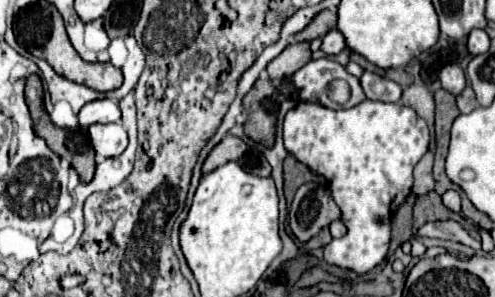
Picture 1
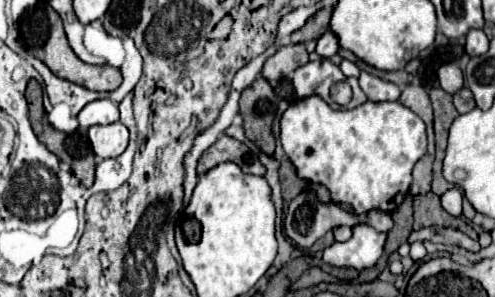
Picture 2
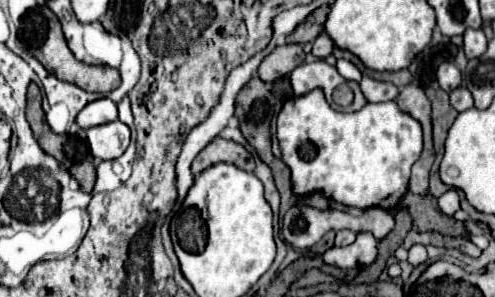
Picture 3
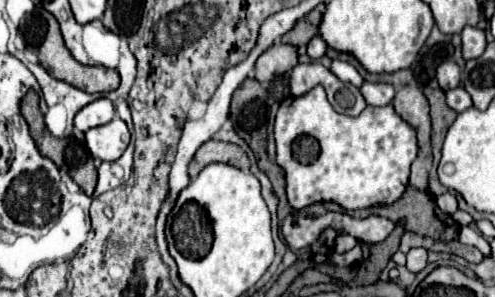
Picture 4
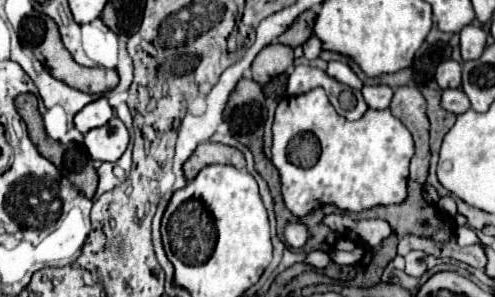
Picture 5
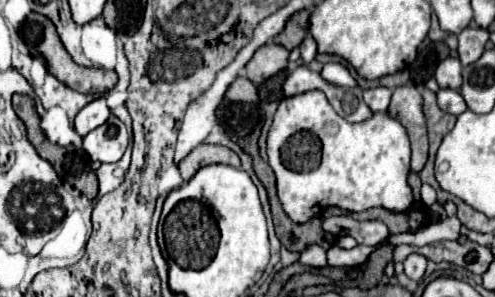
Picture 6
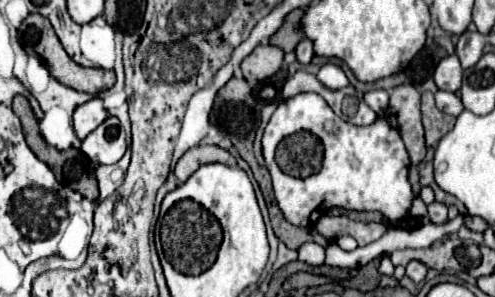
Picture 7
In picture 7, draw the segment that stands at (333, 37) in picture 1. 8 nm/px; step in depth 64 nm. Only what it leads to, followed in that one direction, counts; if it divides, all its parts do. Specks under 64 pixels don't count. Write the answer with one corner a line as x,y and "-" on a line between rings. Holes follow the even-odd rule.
302,38
300,42
298,42
298,46
296,46
296,60
300,62
300,64
308,64
310,60
312,60
312,56
314,56
314,52
312,52
312,42
308,40
308,38

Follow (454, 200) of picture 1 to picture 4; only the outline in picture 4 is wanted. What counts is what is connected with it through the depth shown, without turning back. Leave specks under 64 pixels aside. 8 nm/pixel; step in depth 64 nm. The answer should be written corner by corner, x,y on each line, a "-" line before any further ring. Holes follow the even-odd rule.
446,192
446,194
438,196
438,198
436,198
436,204
438,204
438,208
440,208
444,214
454,214
454,212
458,210
456,196
454,196
454,194
450,194
450,192

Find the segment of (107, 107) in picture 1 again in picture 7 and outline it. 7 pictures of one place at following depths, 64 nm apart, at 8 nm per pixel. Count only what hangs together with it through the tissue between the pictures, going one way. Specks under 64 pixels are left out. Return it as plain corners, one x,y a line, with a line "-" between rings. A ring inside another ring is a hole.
100,98
88,100
88,104
80,104
74,110
74,130
80,140
84,140
92,130
96,130
108,118
106,108

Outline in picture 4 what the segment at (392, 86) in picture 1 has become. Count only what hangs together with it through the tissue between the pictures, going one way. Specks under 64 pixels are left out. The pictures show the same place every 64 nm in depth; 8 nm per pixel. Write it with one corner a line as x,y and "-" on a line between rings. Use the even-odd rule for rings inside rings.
364,82
362,84
362,96
370,106
388,106
394,98
394,88
390,84
372,84

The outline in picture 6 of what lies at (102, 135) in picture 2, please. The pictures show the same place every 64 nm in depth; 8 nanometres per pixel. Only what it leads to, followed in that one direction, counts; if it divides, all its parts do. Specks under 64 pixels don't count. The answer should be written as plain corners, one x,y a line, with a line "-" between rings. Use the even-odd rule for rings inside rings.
110,116
102,126
84,136
84,150
94,162
112,164
118,162
128,146
128,132
124,124

